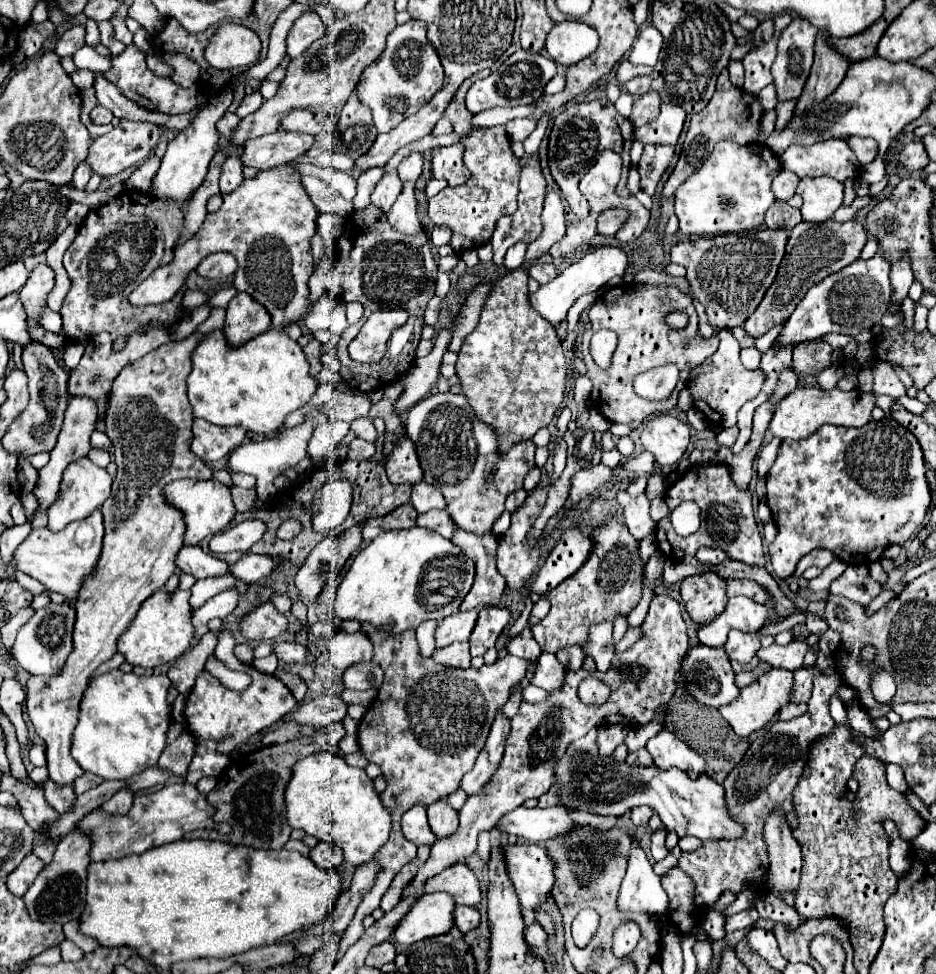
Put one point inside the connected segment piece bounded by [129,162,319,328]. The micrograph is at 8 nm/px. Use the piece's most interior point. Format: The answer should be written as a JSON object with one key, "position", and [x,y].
{"position":[266,223]}

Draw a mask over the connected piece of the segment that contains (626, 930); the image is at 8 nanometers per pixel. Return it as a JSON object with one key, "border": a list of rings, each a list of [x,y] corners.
{"border":[[[625,922],[619,928],[615,928],[615,932],[613,932],[611,952],[619,958],[625,958],[637,946],[639,938],[641,938],[639,924],[637,922]]]}

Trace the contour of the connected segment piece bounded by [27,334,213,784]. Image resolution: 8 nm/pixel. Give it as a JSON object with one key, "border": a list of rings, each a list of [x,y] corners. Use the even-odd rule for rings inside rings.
{"border":[[[203,334],[181,342],[167,342],[125,366],[113,380],[103,420],[119,470],[111,496],[101,506],[105,518],[103,550],[93,574],[83,578],[79,590],[73,652],[65,668],[59,676],[31,676],[27,682],[27,712],[37,734],[47,744],[47,770],[49,778],[57,780],[57,784],[73,784],[83,774],[83,768],[71,756],[71,736],[91,674],[117,652],[117,638],[129,628],[143,600],[163,588],[175,572],[173,556],[183,546],[185,520],[183,512],[165,500],[163,488],[181,478],[213,478],[213,470],[189,448],[195,418],[187,400],[185,380],[191,372],[189,356],[199,340],[203,340]]]}

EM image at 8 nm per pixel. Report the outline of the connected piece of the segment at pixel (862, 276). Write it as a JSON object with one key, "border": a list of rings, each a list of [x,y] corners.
{"border":[[[877,252],[869,260],[857,258],[847,268],[827,276],[819,284],[813,284],[803,300],[797,304],[791,318],[785,322],[779,334],[779,344],[799,344],[803,340],[815,340],[829,332],[837,334],[859,334],[869,330],[881,320],[891,304],[891,284],[889,284],[889,262],[883,252]]]}

